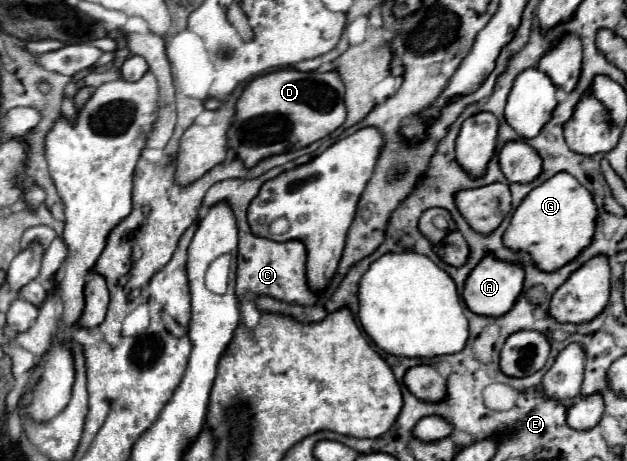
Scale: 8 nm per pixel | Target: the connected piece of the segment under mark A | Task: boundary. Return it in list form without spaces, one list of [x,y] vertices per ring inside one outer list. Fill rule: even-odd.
[[[488,254],[466,278],[462,298],[474,314],[496,318],[496,316],[504,316],[504,312],[512,310],[512,304],[516,304],[516,300],[520,298],[522,288],[524,288],[524,270],[522,270],[522,266],[510,264],[510,262],[500,262],[492,254]]]

